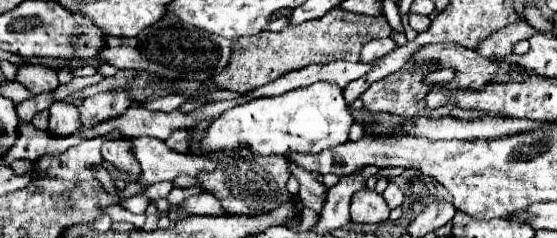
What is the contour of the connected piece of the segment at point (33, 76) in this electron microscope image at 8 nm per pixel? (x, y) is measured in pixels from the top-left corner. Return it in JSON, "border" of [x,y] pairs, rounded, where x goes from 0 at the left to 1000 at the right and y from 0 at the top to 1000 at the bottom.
{"border":[[[68,269],[32,277],[29,345],[36,345],[39,361],[47,361],[47,378],[57,387],[57,395],[75,395],[75,387],[104,370],[101,303],[93,286],[68,277]]]}

